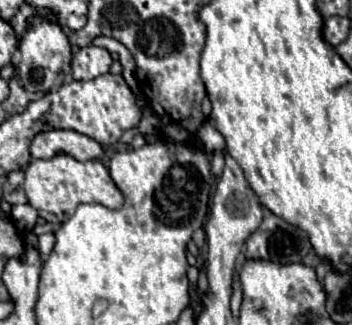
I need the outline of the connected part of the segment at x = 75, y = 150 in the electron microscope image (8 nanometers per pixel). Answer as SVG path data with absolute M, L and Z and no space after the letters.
M56 129L38 133L30 145L30 153L34 159L50 159L58 153L66 153L78 161L90 161L102 155L102 145L78 131Z

